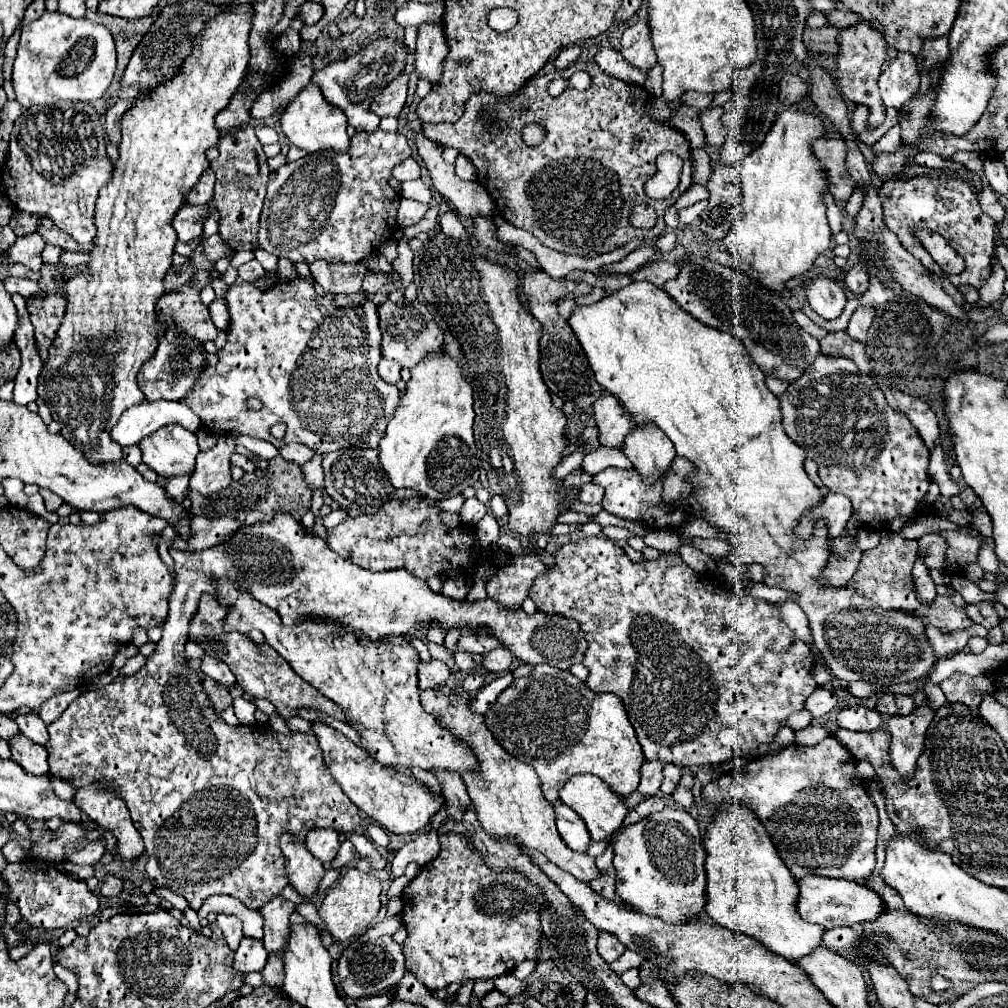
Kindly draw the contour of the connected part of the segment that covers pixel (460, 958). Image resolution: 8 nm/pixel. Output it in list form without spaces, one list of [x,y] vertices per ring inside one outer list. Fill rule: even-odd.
[[[446,834],[446,836],[440,836],[440,844],[442,844],[442,850],[440,854],[430,860],[428,864],[424,864],[418,872],[418,876],[406,886],[404,894],[402,894],[402,900],[404,900],[404,926],[408,928],[408,938],[406,942],[402,944],[402,950],[404,950],[404,958],[406,958],[406,970],[412,972],[430,992],[434,990],[440,990],[440,988],[446,988],[448,984],[452,982],[464,982],[464,980],[488,980],[488,978],[498,978],[502,974],[508,974],[514,970],[516,964],[524,962],[524,960],[536,960],[538,956],[538,942],[540,942],[540,908],[544,906],[544,894],[540,892],[540,888],[536,884],[530,884],[522,874],[518,872],[506,872],[506,874],[496,874],[492,872],[486,862],[484,862],[484,856],[480,852],[476,852],[468,840],[460,834]]]

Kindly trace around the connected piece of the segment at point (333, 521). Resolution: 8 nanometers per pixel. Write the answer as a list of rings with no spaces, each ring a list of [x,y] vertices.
[[[342,508],[332,510],[328,515],[324,517],[324,526],[326,529],[333,528],[339,525],[347,515],[347,512]]]

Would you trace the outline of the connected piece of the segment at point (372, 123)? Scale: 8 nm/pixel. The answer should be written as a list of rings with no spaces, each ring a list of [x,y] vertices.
[[[386,38],[386,40],[374,40],[368,46],[364,46],[358,54],[348,56],[344,60],[336,60],[328,64],[326,68],[318,70],[314,74],[314,82],[320,84],[324,98],[328,98],[334,106],[346,112],[348,124],[362,130],[376,130],[380,124],[380,118],[370,112],[370,104],[374,102],[376,94],[386,88],[396,76],[402,74],[408,60],[408,48],[404,42]]]

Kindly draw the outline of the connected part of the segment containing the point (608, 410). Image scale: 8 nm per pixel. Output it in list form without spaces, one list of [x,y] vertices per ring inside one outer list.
[[[602,394],[594,404],[594,420],[598,426],[598,442],[606,448],[620,450],[632,426],[628,426],[628,418],[624,418],[624,410],[620,410],[616,398],[612,400],[610,394]]]

